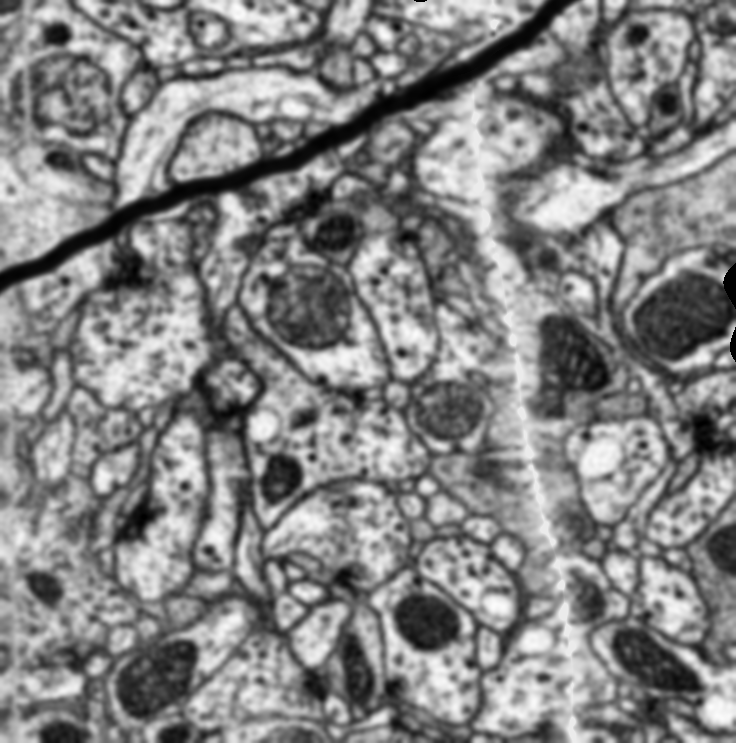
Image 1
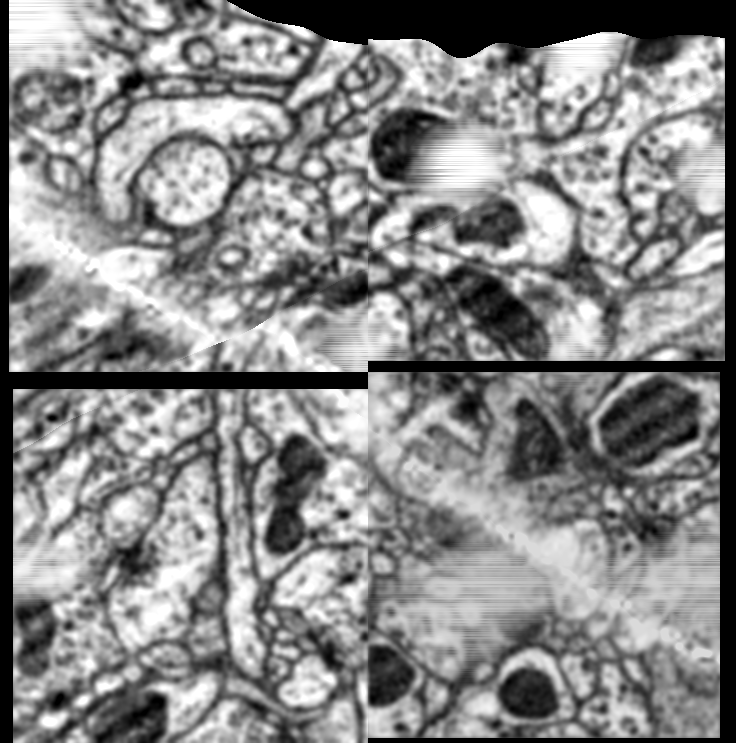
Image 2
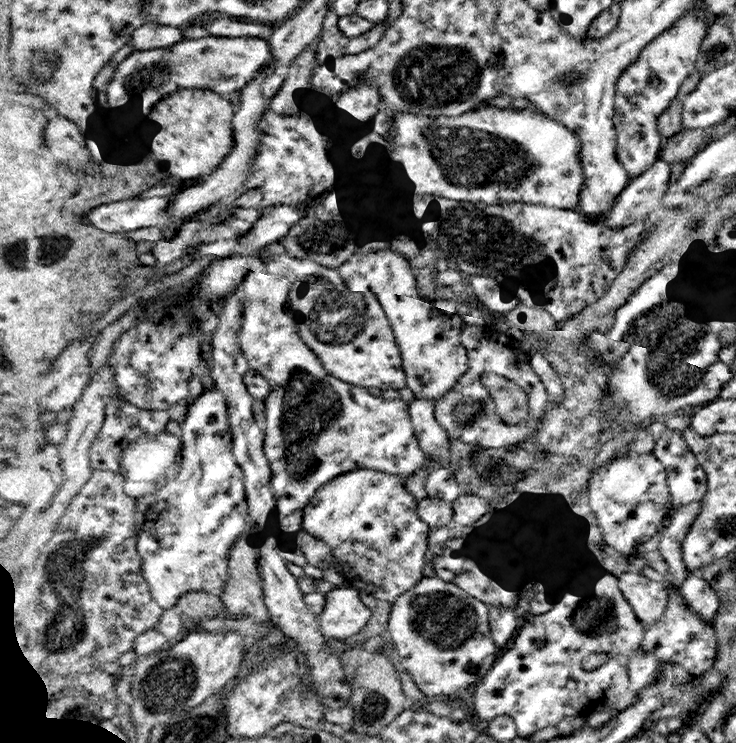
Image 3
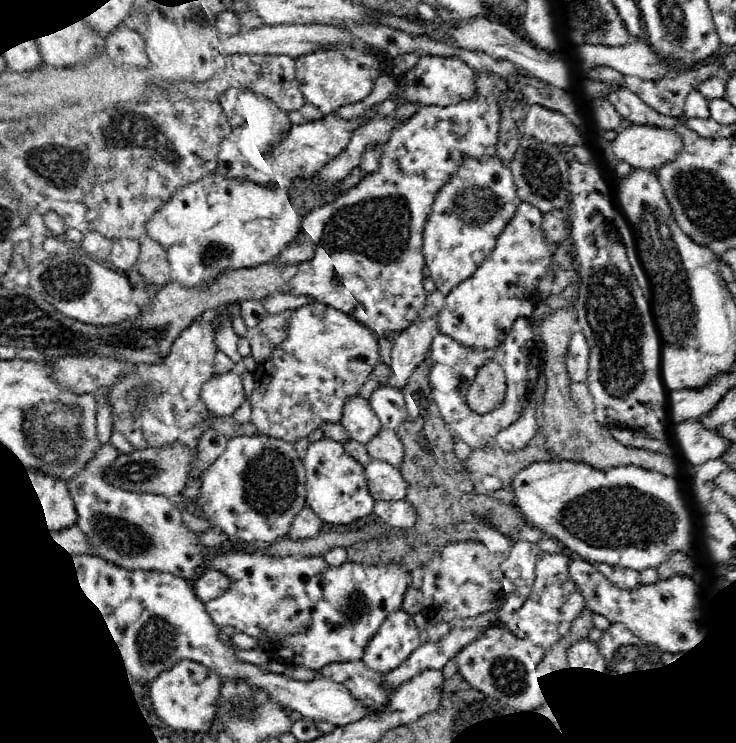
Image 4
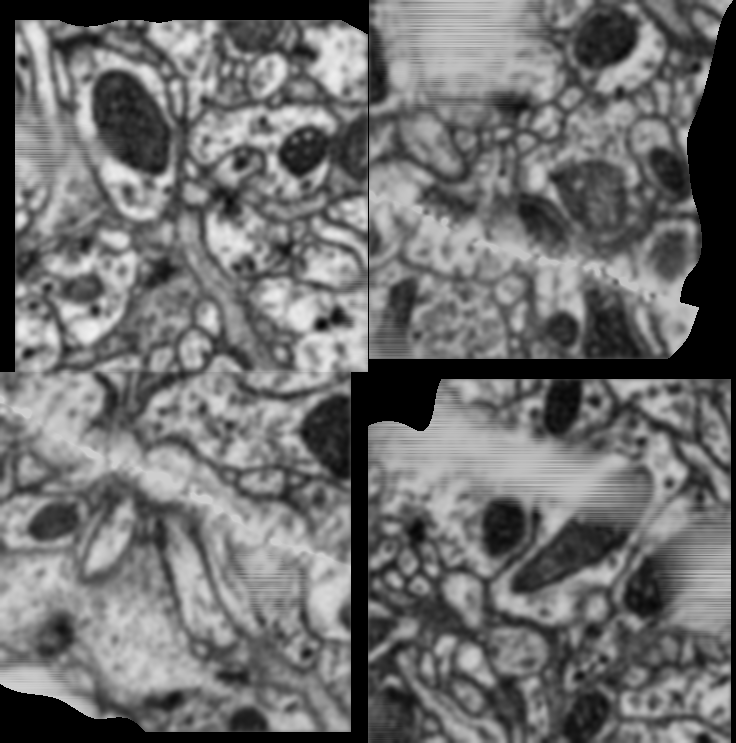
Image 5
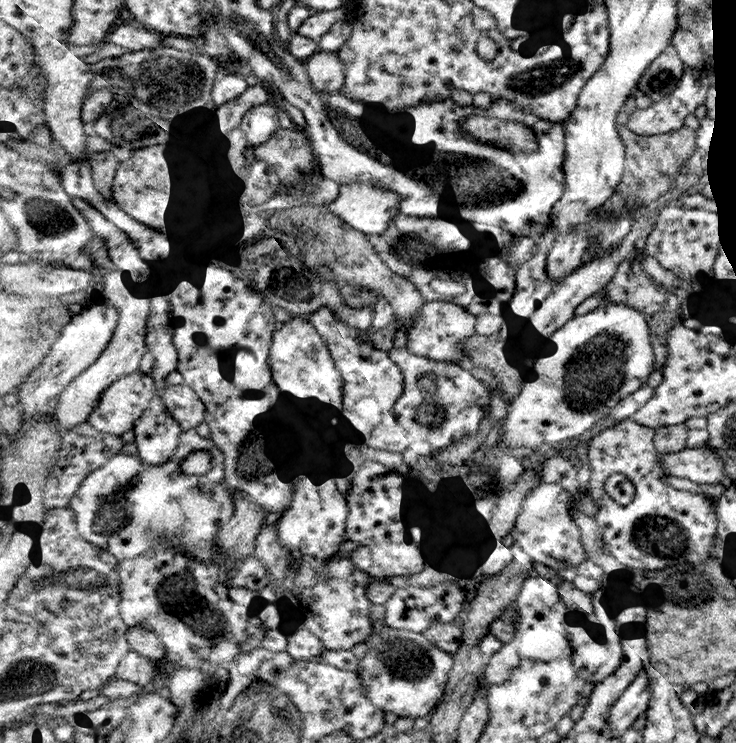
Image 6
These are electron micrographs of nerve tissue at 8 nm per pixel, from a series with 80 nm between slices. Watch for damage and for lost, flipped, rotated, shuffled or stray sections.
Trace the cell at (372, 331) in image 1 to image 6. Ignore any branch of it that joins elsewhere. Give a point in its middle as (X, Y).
(305, 372)

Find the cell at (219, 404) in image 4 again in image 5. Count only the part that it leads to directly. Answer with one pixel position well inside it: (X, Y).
(547, 122)

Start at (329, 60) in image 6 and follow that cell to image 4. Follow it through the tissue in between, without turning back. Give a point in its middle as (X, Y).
(646, 149)

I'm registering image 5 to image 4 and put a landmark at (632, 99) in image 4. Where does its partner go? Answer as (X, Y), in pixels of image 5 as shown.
(439, 640)

